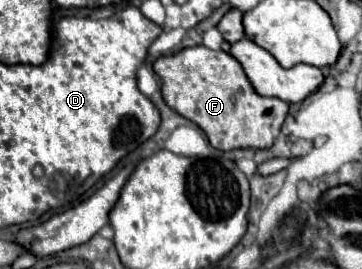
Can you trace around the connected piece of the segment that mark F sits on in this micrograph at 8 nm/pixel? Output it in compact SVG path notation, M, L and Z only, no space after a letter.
M204 45L186 47L156 59L154 73L162 79L162 97L166 105L194 121L206 133L210 145L220 151L240 147L268 149L288 115L288 103L258 95L244 75L242 65L222 49L212 51Z

